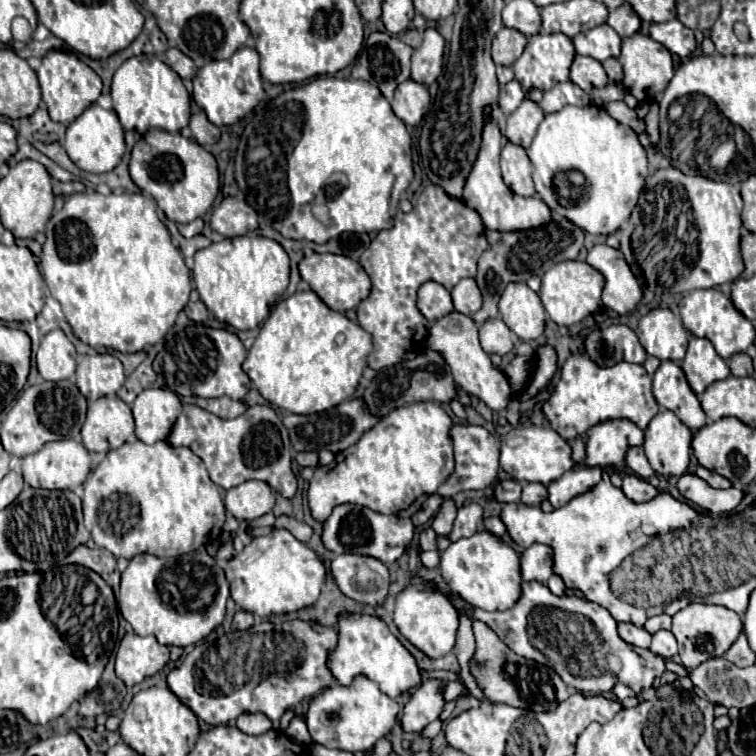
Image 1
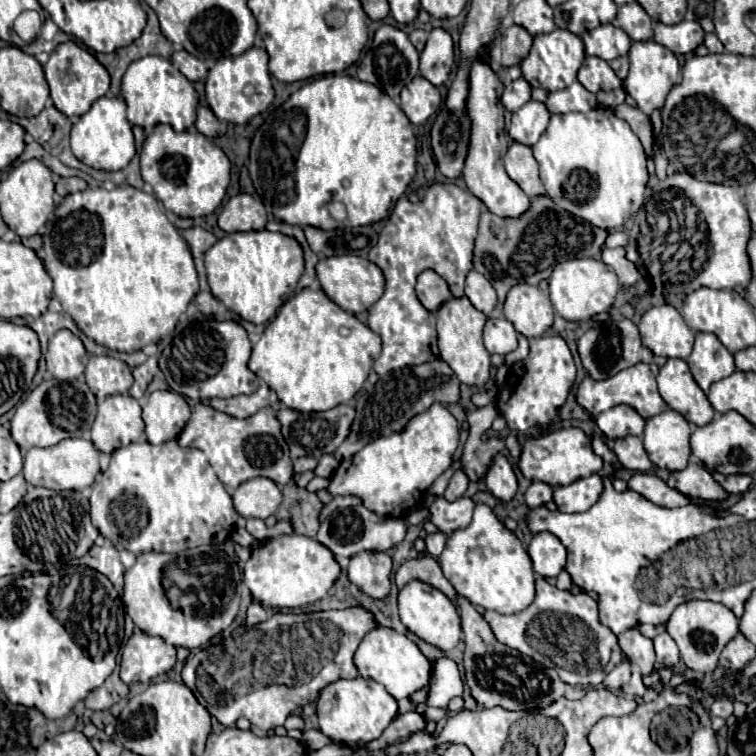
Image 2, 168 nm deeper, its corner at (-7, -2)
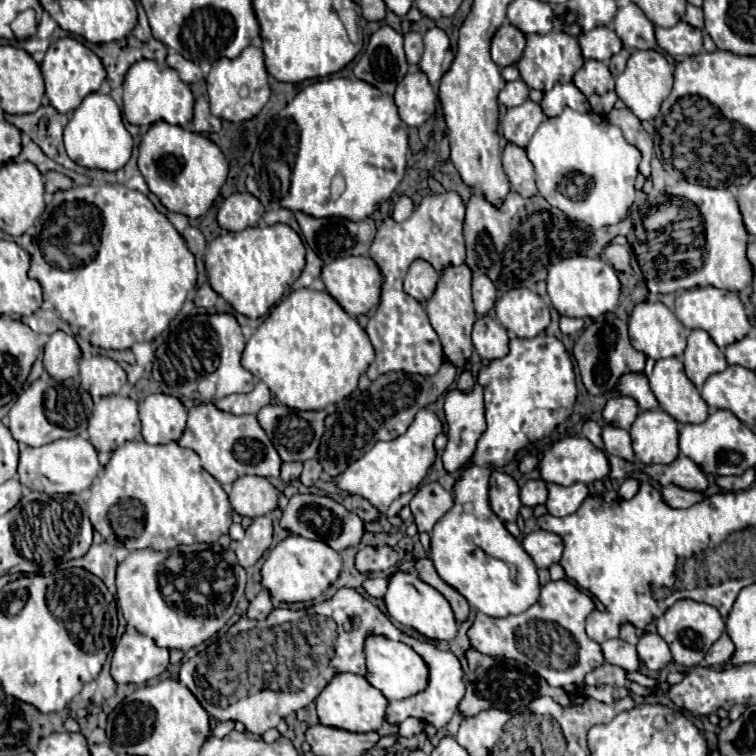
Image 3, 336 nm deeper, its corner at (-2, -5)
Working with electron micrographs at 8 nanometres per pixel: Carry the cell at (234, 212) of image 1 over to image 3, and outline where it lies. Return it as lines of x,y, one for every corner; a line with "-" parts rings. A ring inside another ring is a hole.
248,192
232,194
218,210
218,224
224,230
240,232
248,226
258,226
264,216
264,206

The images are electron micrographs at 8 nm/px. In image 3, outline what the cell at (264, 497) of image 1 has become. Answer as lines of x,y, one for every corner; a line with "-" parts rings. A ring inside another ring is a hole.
244,476
234,482
230,492
230,504
240,516
266,516
278,504
278,490
266,478

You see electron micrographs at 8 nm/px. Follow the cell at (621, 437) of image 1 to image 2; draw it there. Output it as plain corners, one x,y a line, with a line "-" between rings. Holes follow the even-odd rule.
617,405
617,407
611,407
609,411
603,411
597,417
597,425
603,431
603,435
609,439
623,439
629,435
641,437
645,419
641,419
641,415
633,411
633,407

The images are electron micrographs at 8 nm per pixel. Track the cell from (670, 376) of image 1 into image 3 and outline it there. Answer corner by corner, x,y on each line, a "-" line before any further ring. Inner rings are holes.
678,358
656,362
650,376
650,388
660,408
680,424
700,424
708,418
708,404
684,374
684,366

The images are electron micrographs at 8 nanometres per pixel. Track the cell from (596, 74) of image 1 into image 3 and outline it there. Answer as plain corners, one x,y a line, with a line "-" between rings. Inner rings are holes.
586,60
584,66
576,72
574,84
584,96
606,94
608,90
614,88
614,78
612,78
612,74
604,62

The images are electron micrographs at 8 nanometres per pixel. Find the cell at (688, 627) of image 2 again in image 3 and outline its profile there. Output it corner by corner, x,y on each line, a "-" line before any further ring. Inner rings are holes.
678,600
672,608
668,608
656,620
656,628
658,628
658,634
666,640
674,662
678,662
684,668
692,668
692,666
698,666
704,662
706,652
724,634
726,624
714,606
708,606
708,604
696,602
696,600

